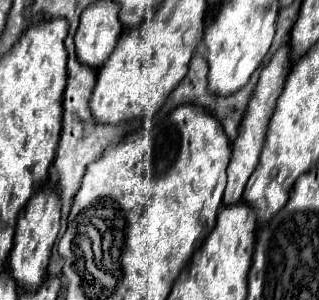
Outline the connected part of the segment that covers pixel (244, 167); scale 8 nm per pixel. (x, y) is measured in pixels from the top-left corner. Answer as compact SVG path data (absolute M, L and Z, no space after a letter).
M283 44L275 52L271 62L263 68L263 72L259 76L259 82L255 86L255 92L253 92L253 96L251 96L251 100L247 104L247 110L243 114L243 120L239 124L239 136L233 142L233 156L231 156L231 162L229 162L229 168L227 168L227 188L225 188L225 196L223 196L223 206L237 204L237 202L243 200L245 184L247 184L253 168L257 166L257 160L259 160L259 154L261 154L261 144L265 140L265 128L269 128L269 116L273 116L275 102L283 92L283 86L285 86L285 80L289 76L289 70L291 70L289 46Z

